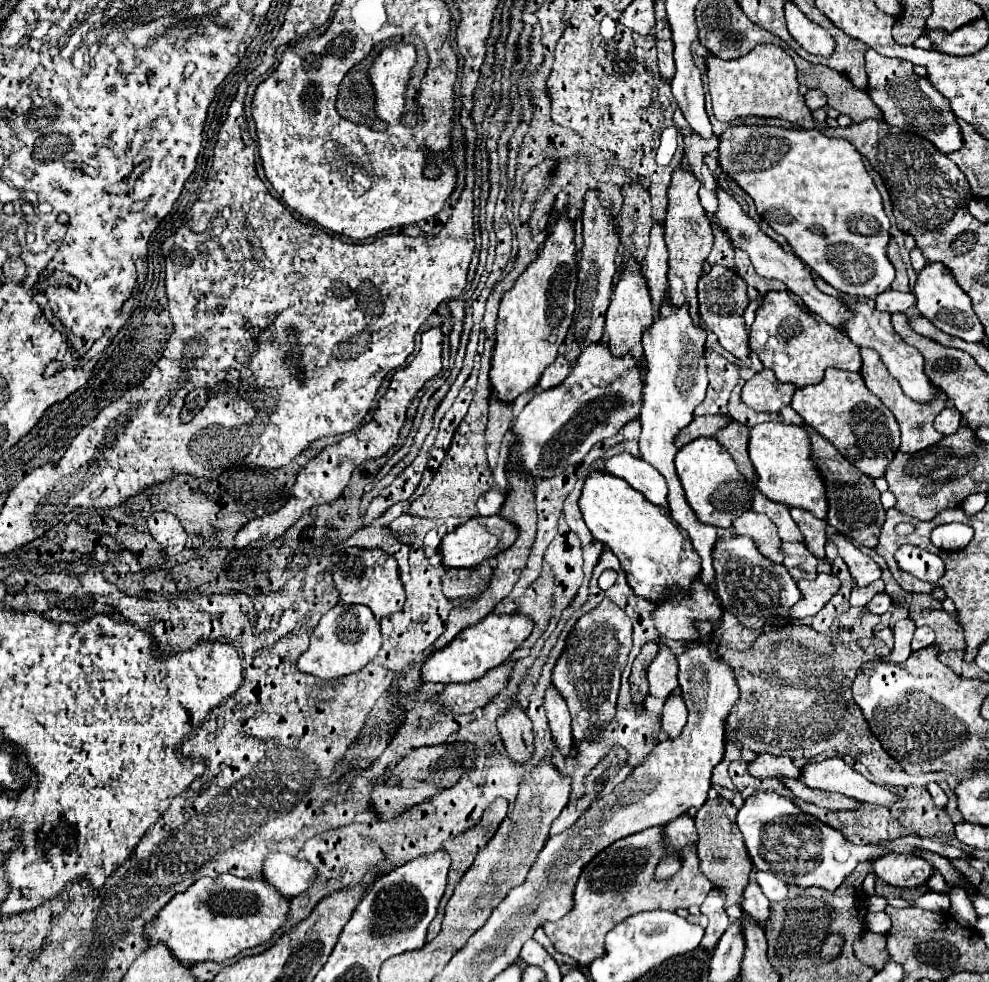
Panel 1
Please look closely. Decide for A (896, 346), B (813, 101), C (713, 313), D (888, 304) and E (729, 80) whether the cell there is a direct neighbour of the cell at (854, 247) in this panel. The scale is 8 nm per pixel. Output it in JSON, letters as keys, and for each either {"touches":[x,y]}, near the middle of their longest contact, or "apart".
{"A":{"touches":[866,297]},"B":"apart","C":"apart","D":{"touches":[882,292]},"E":{"touches":[805,128]}}

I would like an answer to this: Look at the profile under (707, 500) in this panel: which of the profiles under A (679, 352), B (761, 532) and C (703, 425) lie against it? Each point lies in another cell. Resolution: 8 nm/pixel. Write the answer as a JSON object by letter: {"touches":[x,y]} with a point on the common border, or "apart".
{"A":{"touches":[685,496]},"B":{"touches":[739,516]},"C":{"touches":[697,438]}}

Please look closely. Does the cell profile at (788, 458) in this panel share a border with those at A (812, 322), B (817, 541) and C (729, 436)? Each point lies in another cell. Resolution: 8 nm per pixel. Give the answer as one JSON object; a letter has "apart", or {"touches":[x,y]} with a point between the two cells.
{"A":"apart","B":{"touches":[809,511]},"C":{"touches":[750,457]}}

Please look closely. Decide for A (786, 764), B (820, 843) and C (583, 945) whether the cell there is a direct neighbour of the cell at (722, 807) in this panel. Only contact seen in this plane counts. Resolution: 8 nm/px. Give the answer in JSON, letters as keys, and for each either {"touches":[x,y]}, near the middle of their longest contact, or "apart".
{"A":"apart","B":{"touches":[742,839]},"C":{"touches":[698,867]}}

